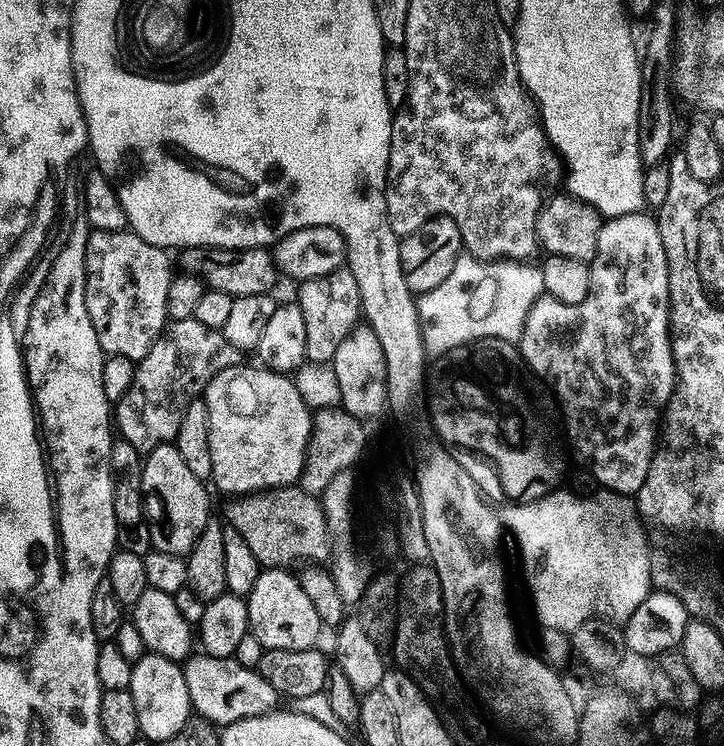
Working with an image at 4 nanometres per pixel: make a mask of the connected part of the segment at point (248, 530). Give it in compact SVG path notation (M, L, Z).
M299 486L265 488L229 500L232 501L228 504L227 523L238 530L238 534L242 534L242 542L250 546L250 554L254 554L254 558L264 568L292 566L288 564L295 560L324 562L324 559L329 559L330 533L323 505L317 497L303 492Z

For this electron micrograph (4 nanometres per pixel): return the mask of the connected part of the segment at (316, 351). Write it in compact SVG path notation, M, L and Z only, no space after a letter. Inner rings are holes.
M345 266L318 278L303 280L297 288L299 290L296 302L300 305L306 323L306 350L312 349L307 359L328 362L328 353L338 350L342 338L350 334L350 330L356 326L361 317L356 279L353 272Z

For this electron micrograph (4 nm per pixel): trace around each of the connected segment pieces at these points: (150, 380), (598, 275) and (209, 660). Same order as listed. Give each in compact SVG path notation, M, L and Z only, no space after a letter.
M195 318L171 321L152 343L147 354L137 363L130 390L126 390L126 394L122 394L122 398L115 401L114 424L119 435L141 454L154 451L160 444L173 443L178 434L178 426L182 426L182 414L188 401L203 393L216 373L239 365L241 360L241 352L237 348L232 348L230 342L226 342L221 329L202 326L202 322L198 322Z
M647 211L613 216L605 219L601 226L600 240L597 242L597 254L590 261L592 269L592 292L585 300L577 304L558 302L558 298L542 295L530 306L530 314L526 318L526 326L518 341L519 353L523 363L532 367L541 381L548 384L550 392L558 401L571 447L584 460L589 460L590 471L596 476L596 483L601 489L621 494L635 494L646 482L646 474L652 465L652 456L656 443L652 441L652 420L656 420L656 411L664 404L664 396L668 396L668 388L672 388L672 360L668 360L668 336L664 336L664 267L668 264L666 250L662 242L659 223L648 217Z
M192 654L183 661L182 667L193 713L213 726L225 726L248 716L271 712L277 707L278 693L274 686L270 686L256 668L242 666L234 658Z

